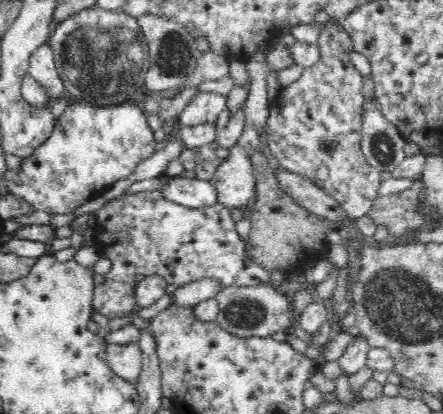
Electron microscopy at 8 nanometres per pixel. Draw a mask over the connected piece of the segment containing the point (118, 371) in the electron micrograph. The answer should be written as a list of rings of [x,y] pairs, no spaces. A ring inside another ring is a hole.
[[[139,343],[108,344],[105,357],[116,376],[132,384],[138,382],[142,372],[142,349]]]

